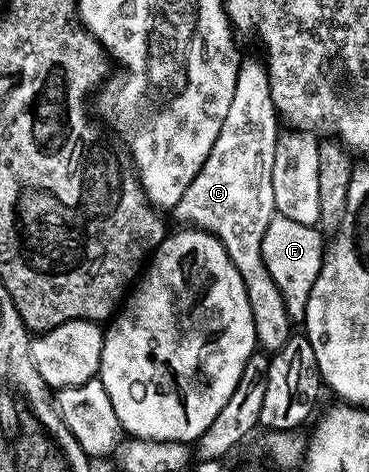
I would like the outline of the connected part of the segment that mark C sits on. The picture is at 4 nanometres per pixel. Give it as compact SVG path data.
M260 58L249 59L246 63L244 60L237 69L235 97L231 97L227 117L223 117L223 129L219 129L219 137L215 137L215 145L211 145L211 153L207 153L207 161L203 161L203 169L195 173L195 181L187 185L187 193L183 193L183 197L179 197L179 201L171 209L171 215L181 222L178 224L210 231L227 249L227 257L231 257L247 289L251 313L255 321L258 348L266 353L278 351L291 334L289 310L283 301L281 291L267 273L267 265L263 261L261 252L263 233L267 233L267 225L271 225L273 216L277 214L273 184L275 145L279 134L277 122L279 123L279 116L271 101L269 72L265 70L264 62Z

